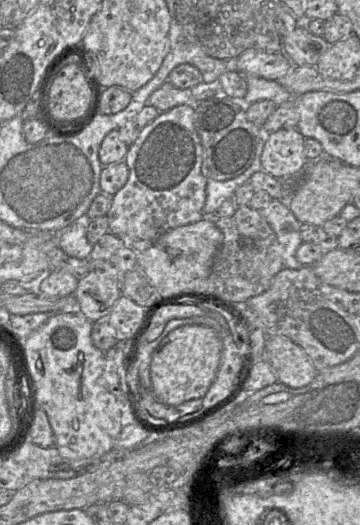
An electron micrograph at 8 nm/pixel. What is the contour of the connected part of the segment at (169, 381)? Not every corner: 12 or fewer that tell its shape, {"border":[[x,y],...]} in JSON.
{"border":[[206,326],[170,331],[150,366],[169,405],[203,397],[222,341]]}

